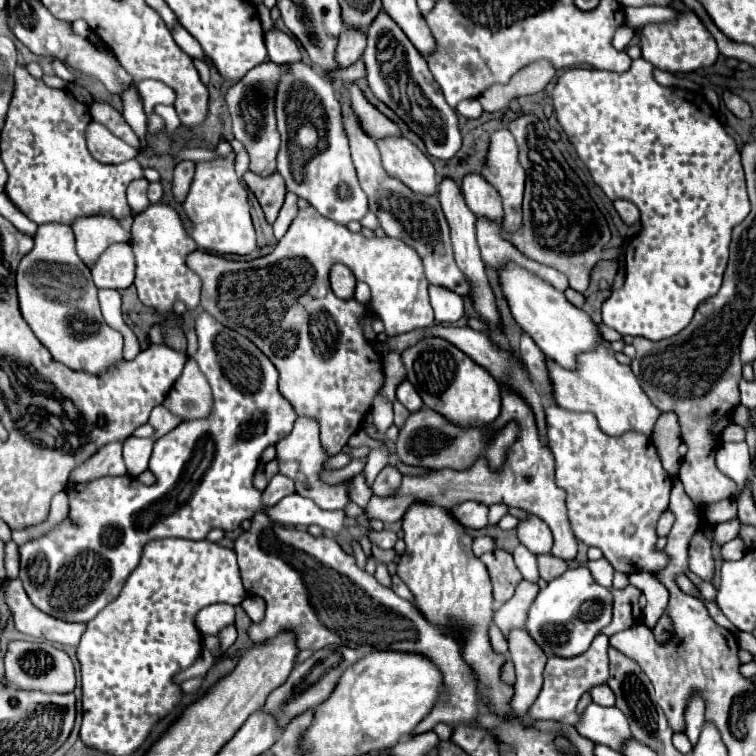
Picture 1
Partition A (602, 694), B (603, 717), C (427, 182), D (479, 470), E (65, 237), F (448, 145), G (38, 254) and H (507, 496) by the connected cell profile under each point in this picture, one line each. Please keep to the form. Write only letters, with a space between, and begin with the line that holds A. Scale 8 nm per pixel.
A
B
C
D H
E G
F

